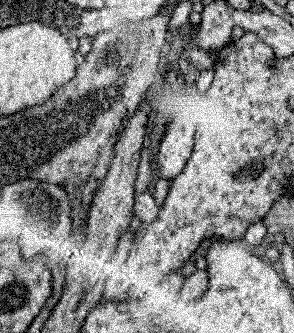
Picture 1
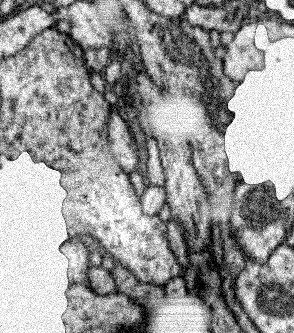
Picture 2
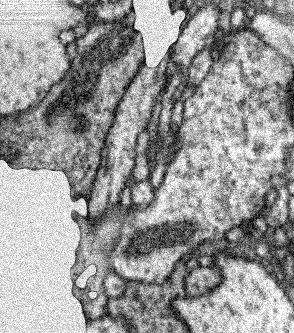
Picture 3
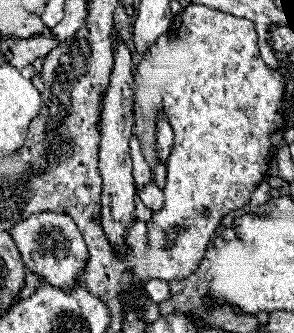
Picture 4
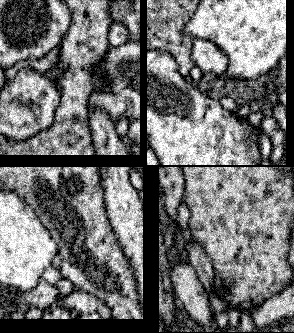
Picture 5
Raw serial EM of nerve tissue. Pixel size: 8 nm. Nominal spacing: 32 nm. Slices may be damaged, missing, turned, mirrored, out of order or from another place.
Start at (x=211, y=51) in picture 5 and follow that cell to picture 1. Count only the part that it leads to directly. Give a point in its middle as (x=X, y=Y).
(x=194, y=288)

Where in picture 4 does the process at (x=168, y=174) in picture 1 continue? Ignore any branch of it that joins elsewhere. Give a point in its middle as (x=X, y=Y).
(x=164, y=139)

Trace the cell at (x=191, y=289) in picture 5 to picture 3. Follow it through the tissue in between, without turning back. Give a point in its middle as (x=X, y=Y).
(x=198, y=32)

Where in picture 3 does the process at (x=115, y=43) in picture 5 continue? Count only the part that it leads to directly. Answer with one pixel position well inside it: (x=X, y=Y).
(x=113, y=285)

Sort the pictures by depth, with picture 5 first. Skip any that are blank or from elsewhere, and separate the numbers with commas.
5, 3, 4, 2, 1

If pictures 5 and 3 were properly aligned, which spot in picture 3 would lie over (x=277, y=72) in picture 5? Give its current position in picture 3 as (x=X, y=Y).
(x=276, y=272)

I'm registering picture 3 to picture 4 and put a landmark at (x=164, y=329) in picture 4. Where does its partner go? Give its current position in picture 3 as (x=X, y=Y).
(x=108, y=325)

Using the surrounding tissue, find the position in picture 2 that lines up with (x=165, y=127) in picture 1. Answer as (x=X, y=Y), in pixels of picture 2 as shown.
(x=134, y=123)

